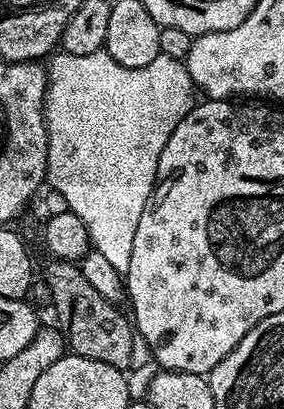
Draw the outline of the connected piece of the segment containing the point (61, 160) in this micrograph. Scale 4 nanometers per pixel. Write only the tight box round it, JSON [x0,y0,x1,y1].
[45,48,195,276]

